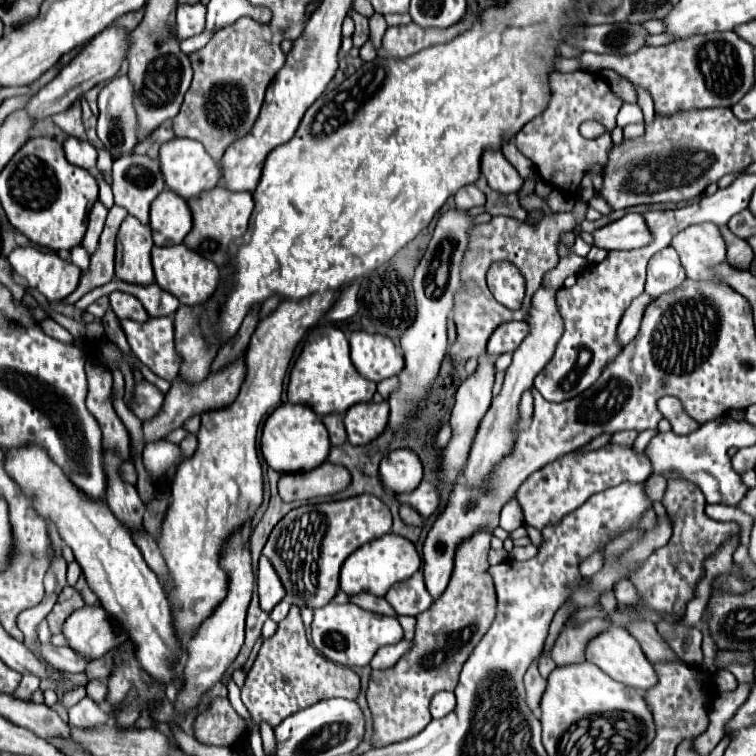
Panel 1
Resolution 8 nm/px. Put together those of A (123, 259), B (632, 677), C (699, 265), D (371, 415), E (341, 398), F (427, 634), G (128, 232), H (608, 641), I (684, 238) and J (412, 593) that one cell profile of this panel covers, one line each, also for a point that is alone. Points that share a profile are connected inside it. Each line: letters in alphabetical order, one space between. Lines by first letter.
A G
B H
C I
D
E
F
J

